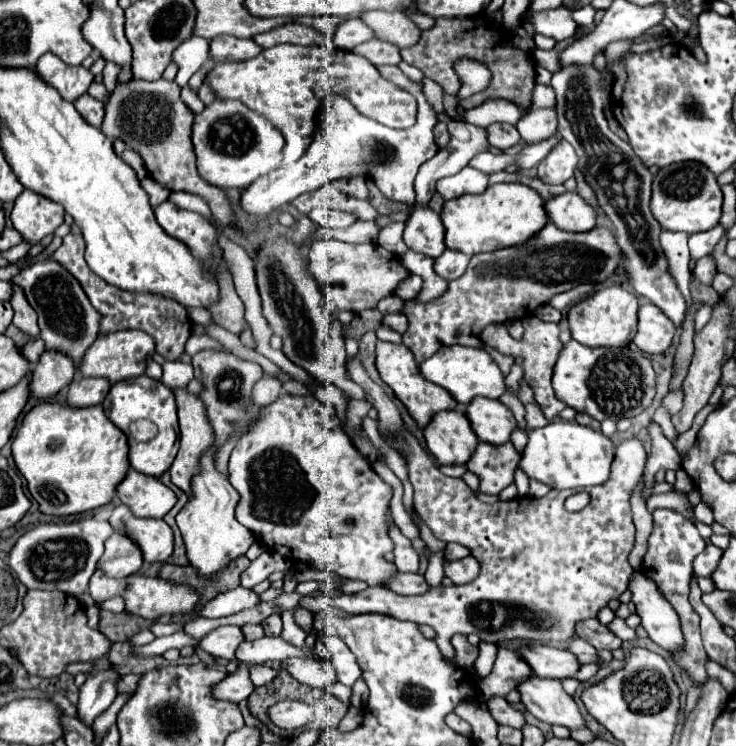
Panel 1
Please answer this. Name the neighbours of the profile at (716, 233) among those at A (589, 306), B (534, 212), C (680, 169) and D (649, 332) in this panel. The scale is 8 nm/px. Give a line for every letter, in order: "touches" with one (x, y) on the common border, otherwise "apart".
A: apart
B: apart
C: touches (703, 231)
D: apart

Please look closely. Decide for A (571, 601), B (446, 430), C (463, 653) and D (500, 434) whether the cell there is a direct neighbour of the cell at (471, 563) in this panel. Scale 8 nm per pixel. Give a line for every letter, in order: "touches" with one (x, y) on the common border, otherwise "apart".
A: touches (477, 574)
B: apart
C: apart
D: apart

